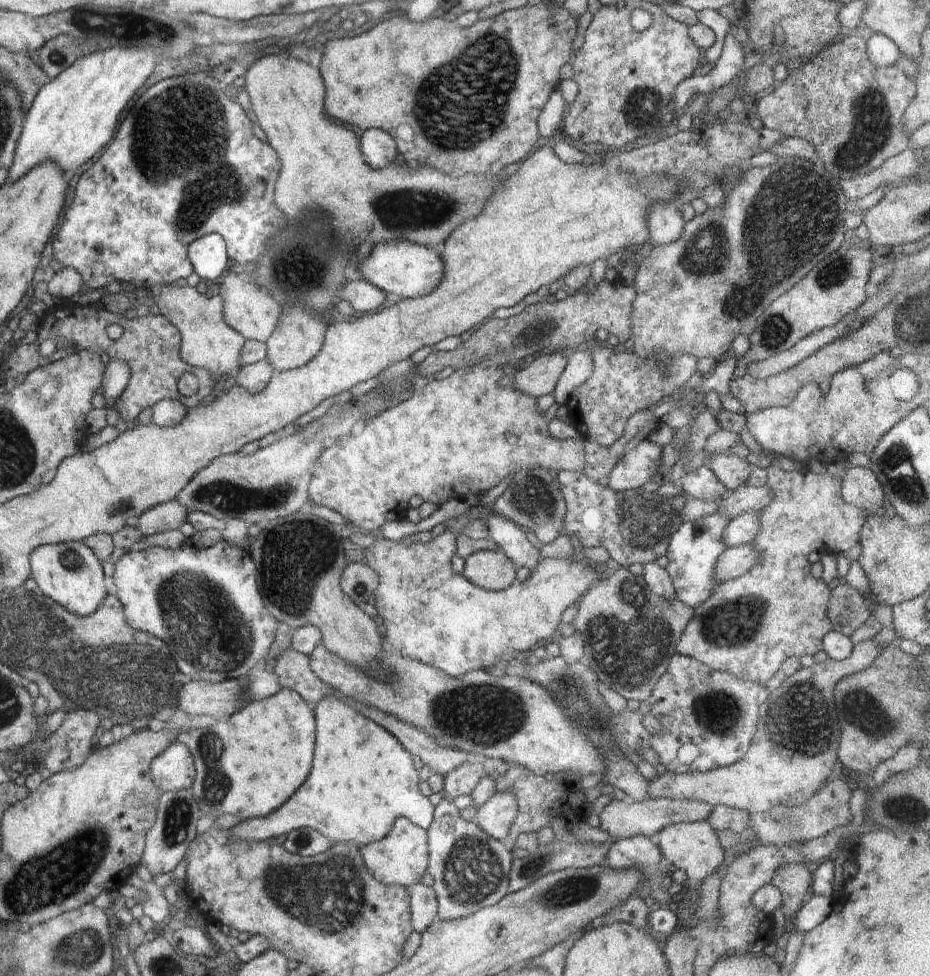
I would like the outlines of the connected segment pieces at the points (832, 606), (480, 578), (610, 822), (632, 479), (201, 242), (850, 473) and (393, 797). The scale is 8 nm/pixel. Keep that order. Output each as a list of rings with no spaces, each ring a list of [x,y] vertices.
[[[848,582],[831,589],[827,612],[832,631],[852,636],[870,616],[870,605],[866,596]]]
[[[499,548],[497,551],[478,551],[465,558],[463,575],[487,591],[501,591],[515,583],[517,570]]]
[[[618,795],[612,796],[611,801],[600,812],[600,830],[607,832],[610,838],[625,839],[633,836],[652,836],[659,833],[664,826],[674,823],[693,823],[706,821],[713,806],[695,800],[670,800],[667,798],[646,799],[643,801],[630,801]]]
[[[645,439],[636,448],[626,452],[610,471],[608,488],[614,492],[639,489],[660,470],[662,449]]]
[[[218,233],[193,240],[188,246],[187,258],[191,262],[192,271],[208,282],[210,278],[220,276],[224,268],[232,264],[225,240]]]
[[[847,466],[842,477],[841,493],[846,504],[869,511],[872,506],[887,504],[882,485],[871,468]]]
[[[332,694],[322,698],[315,710],[315,749],[313,761],[306,782],[279,809],[264,817],[246,819],[232,827],[236,840],[249,842],[266,841],[285,835],[297,828],[313,828],[329,838],[332,843],[354,841],[359,846],[368,842],[382,840],[390,830],[396,818],[404,817],[416,826],[428,830],[434,822],[435,806],[428,797],[420,794],[418,788],[419,770],[416,770],[411,754],[398,739],[384,727],[376,724],[364,714],[360,714],[352,703],[340,695]]]

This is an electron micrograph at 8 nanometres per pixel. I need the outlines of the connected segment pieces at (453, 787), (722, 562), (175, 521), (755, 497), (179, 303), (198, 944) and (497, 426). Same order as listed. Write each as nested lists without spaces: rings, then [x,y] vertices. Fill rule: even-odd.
[[[469,759],[444,776],[442,793],[454,799],[466,794],[470,796],[478,786],[478,782],[486,775],[482,763]]]
[[[753,544],[725,548],[716,560],[716,574],[720,578],[718,585],[744,574],[756,562],[756,558],[758,558],[758,550]]]
[[[172,499],[142,513],[133,525],[144,536],[158,534],[182,526],[186,521],[186,512],[184,506],[180,506],[176,499]]]
[[[744,485],[728,492],[720,502],[718,511],[722,512],[728,520],[734,520],[742,512],[760,512],[763,507],[772,502],[772,490],[766,485],[757,487]]]
[[[154,285],[146,288],[146,291],[148,298],[154,300],[154,304],[160,309],[160,315],[164,315],[180,331],[179,353],[186,364],[208,370],[214,380],[225,379],[238,370],[240,352],[246,340],[224,322],[224,304],[220,294],[208,298],[189,285]]]
[[[188,925],[186,928],[181,928],[174,932],[173,938],[175,939],[176,949],[181,950],[184,954],[189,956],[197,956],[203,954],[207,957],[219,958],[221,951],[217,952],[214,942],[208,938],[204,929],[196,925]]]
[[[479,361],[473,365],[464,368],[458,368],[457,371],[443,380],[433,379],[430,384],[423,388],[415,389],[411,395],[405,398],[398,406],[388,408],[386,412],[370,418],[365,425],[359,426],[353,431],[350,438],[337,439],[330,448],[321,451],[318,460],[314,462],[312,468],[312,478],[310,478],[308,496],[312,503],[327,506],[336,512],[339,512],[347,522],[352,522],[357,530],[368,533],[372,530],[381,529],[382,525],[388,520],[404,519],[409,509],[408,501],[412,496],[420,496],[425,504],[440,505],[451,498],[470,498],[470,496],[484,495],[490,488],[500,484],[508,474],[520,471],[521,469],[544,469],[553,474],[559,471],[583,472],[586,468],[586,459],[588,457],[587,445],[582,440],[558,440],[552,438],[548,432],[548,422],[544,418],[544,413],[536,408],[536,399],[528,394],[520,394],[511,386],[500,386],[500,379],[504,376],[502,366],[497,363],[488,368],[484,361]]]

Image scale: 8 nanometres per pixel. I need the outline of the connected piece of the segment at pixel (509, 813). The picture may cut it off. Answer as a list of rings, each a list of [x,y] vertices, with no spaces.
[[[504,790],[477,808],[474,821],[488,836],[503,841],[508,838],[510,827],[516,815],[516,798],[512,790]]]

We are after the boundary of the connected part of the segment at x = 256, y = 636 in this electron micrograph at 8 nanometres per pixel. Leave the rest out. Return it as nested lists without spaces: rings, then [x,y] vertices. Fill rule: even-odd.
[[[224,540],[206,549],[196,548],[189,543],[176,549],[139,546],[114,564],[111,587],[123,602],[128,626],[135,630],[148,630],[164,640],[178,662],[180,672],[189,679],[206,682],[238,680],[245,677],[255,664],[265,661],[276,637],[278,622],[264,606],[256,584],[257,567],[248,550],[232,546]]]

